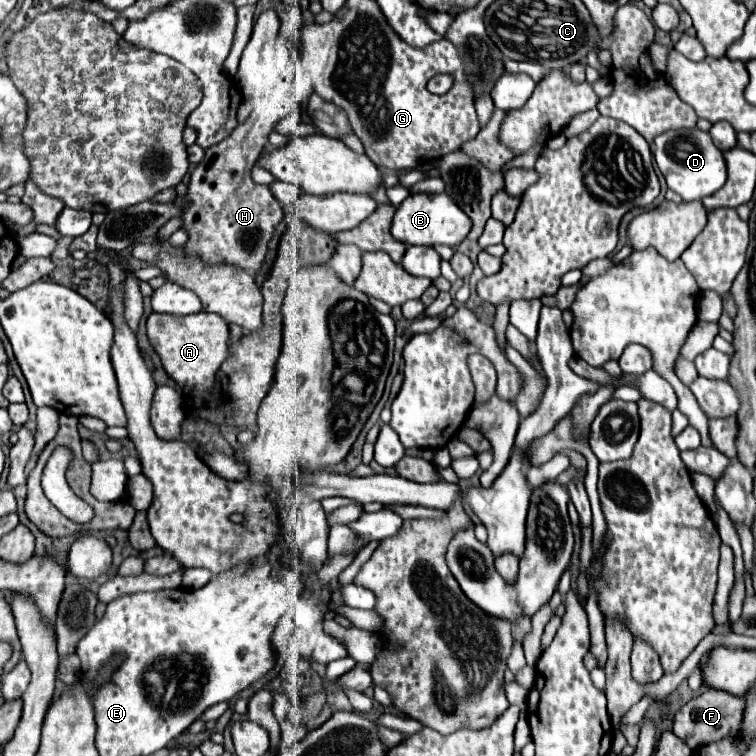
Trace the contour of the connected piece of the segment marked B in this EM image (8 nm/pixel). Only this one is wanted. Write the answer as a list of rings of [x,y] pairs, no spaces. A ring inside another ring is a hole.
[[[410,194],[396,210],[392,222],[392,236],[404,244],[446,244],[454,248],[468,236],[470,228],[472,222],[448,194]]]

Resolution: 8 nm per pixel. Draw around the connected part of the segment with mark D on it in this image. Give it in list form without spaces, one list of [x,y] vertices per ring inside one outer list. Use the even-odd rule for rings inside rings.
[[[680,128],[668,130],[654,138],[654,158],[666,178],[670,190],[682,196],[682,200],[702,200],[704,196],[714,194],[726,182],[726,160],[724,154],[714,146],[708,132],[700,128]]]

